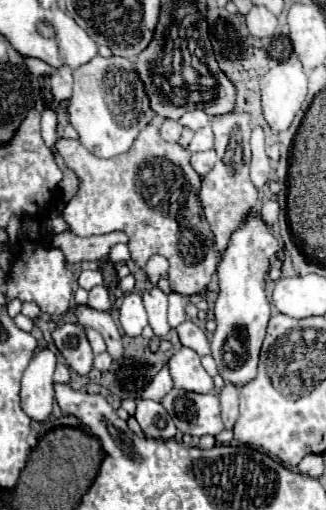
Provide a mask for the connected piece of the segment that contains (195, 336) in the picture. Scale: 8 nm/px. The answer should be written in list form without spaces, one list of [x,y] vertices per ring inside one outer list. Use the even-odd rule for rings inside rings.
[[[185,321],[177,327],[177,335],[179,335],[179,341],[183,347],[189,347],[193,351],[197,351],[199,355],[209,355],[211,349],[209,349],[209,339],[207,339],[207,333],[193,321]]]

